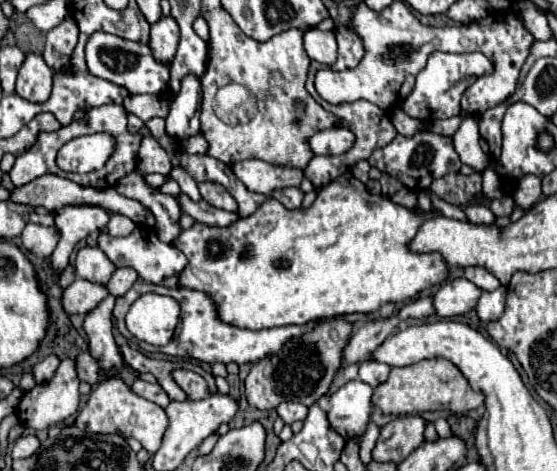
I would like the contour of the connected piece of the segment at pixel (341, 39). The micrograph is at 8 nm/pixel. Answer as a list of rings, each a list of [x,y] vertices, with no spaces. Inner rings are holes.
[[[346,26],[336,28],[336,40],[338,40],[338,60],[332,66],[332,70],[346,70],[358,66],[364,56],[362,40]]]

